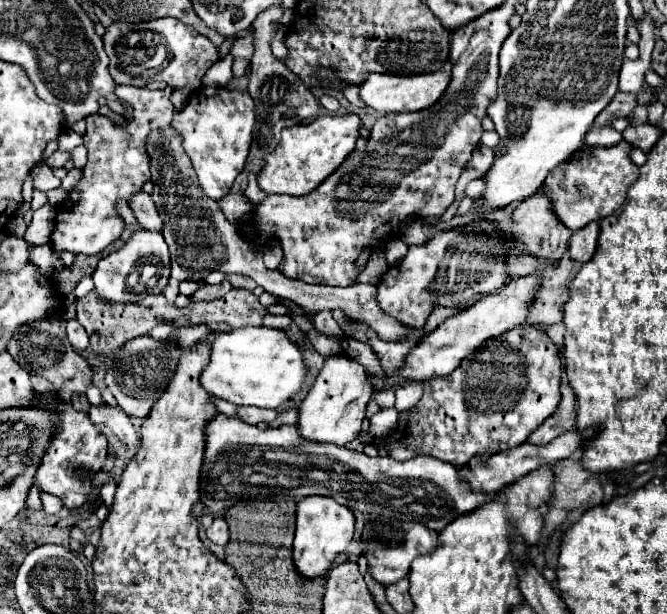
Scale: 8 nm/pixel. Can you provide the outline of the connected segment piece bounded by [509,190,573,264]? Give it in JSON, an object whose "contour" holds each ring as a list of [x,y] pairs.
{"contour":[[[539,190],[537,194],[533,194],[531,198],[527,198],[527,202],[521,202],[513,214],[511,214],[511,220],[513,220],[513,226],[509,230],[511,238],[515,240],[517,244],[517,250],[519,252],[527,252],[529,256],[535,256],[535,258],[545,258],[549,260],[551,264],[557,264],[563,256],[563,252],[567,250],[567,242],[571,238],[571,230],[567,230],[557,218],[555,214],[551,214],[551,204],[541,196],[543,190]]]}

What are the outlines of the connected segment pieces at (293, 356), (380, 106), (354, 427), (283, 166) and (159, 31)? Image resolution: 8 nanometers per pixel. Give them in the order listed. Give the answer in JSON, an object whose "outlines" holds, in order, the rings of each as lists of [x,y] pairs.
{"outlines":[[[[235,328],[217,334],[211,342],[211,356],[203,368],[199,382],[209,396],[227,400],[237,406],[279,408],[295,396],[307,376],[303,352],[287,338],[283,330],[275,328]]],[[[429,72],[429,74],[417,74],[417,76],[387,76],[387,74],[369,74],[367,82],[363,82],[361,88],[361,100],[379,110],[379,112],[419,112],[425,108],[431,108],[437,104],[447,86],[451,82],[451,72]]],[[[329,356],[325,360],[321,374],[317,376],[307,398],[299,406],[297,428],[305,440],[347,446],[351,440],[359,436],[361,422],[365,418],[365,406],[373,394],[363,374],[365,374],[365,366],[345,356]]],[[[355,114],[347,116],[319,116],[309,124],[297,124],[283,130],[277,148],[263,158],[263,168],[257,174],[257,184],[265,194],[289,194],[305,196],[315,190],[345,158],[353,152],[359,138],[361,118]]],[[[157,18],[137,24],[113,22],[103,36],[103,44],[109,56],[109,74],[115,84],[137,88],[143,88],[153,80],[163,80],[171,88],[197,90],[203,74],[221,58],[219,48],[211,40],[177,18]]]]}

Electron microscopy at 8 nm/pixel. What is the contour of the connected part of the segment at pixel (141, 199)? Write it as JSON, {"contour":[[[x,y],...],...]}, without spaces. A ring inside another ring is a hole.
{"contour":[[[137,192],[131,200],[129,200],[129,208],[133,210],[133,216],[137,218],[137,222],[147,228],[147,230],[159,230],[161,226],[161,218],[159,212],[155,210],[153,198],[145,192]]]}

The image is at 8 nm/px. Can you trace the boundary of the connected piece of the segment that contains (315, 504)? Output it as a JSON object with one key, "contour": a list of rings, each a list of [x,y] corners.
{"contour":[[[307,496],[297,502],[297,530],[293,542],[293,564],[303,578],[325,578],[333,568],[333,560],[347,552],[353,540],[355,518],[347,506],[327,496]]]}

